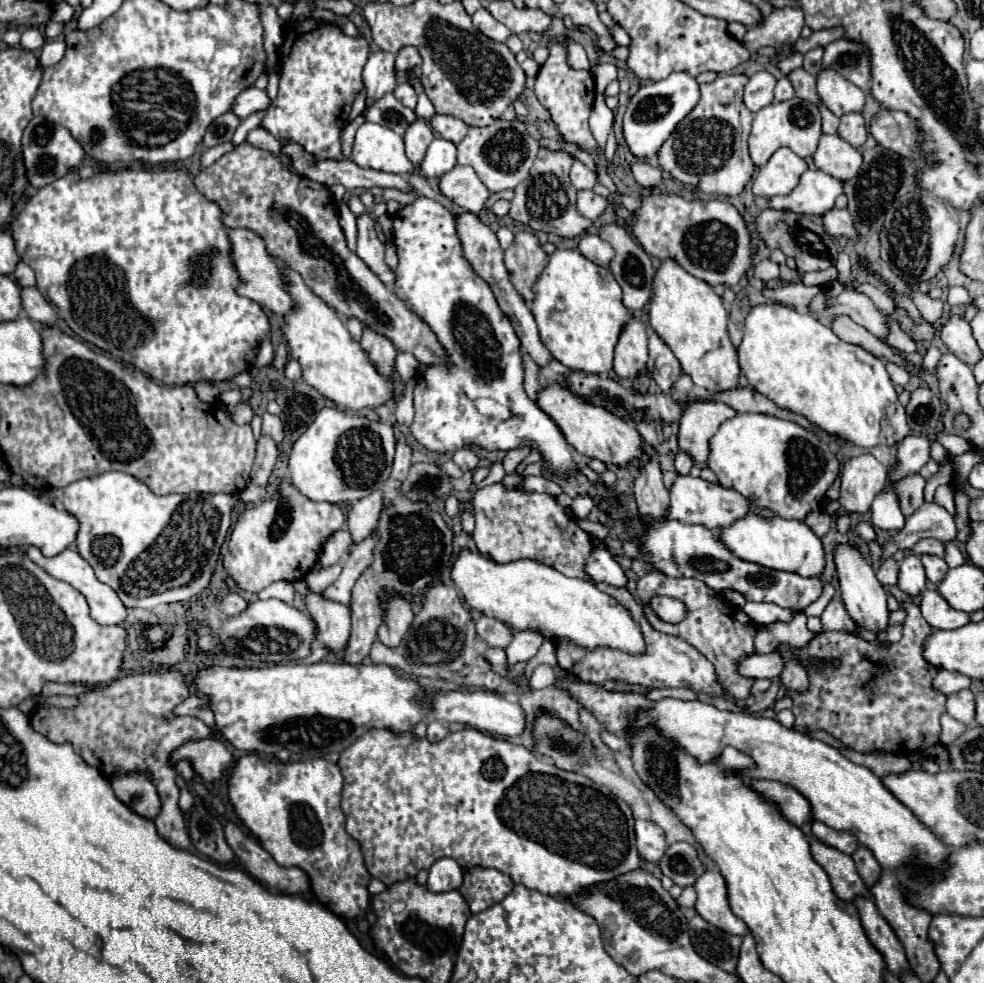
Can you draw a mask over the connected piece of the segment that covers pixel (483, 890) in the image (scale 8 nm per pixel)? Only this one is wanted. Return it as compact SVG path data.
M471 868L465 872L461 894L467 900L473 914L501 902L511 890L513 880L495 868Z

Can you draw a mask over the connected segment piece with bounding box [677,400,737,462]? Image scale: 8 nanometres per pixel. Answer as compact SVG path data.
M693 400L683 406L679 418L679 448L687 452L697 462L707 462L709 456L709 438L717 428L733 418L737 412L715 400Z

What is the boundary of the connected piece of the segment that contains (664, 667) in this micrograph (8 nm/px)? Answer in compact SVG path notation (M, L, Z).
M597 584L597 588L601 588L601 592L609 592L609 596L613 596L615 600L621 600L621 604L625 604L633 612L633 618L641 624L641 628L645 632L647 652L645 652L645 656L637 656L637 658L625 656L625 652L623 654L613 652L609 648L601 648L597 652L581 652L581 648L577 648L575 644L569 644L567 640L555 640L557 662L563 670L567 670L567 672L575 674L577 678L581 678L583 682L591 682L591 684L601 684L607 680L621 680L621 682L639 684L645 688L689 688L693 692L705 692L711 696L727 694L727 690L717 680L715 666L697 648L687 644L679 636L669 636L669 634L657 632L643 616L643 604L633 600L627 588L615 588L609 584Z

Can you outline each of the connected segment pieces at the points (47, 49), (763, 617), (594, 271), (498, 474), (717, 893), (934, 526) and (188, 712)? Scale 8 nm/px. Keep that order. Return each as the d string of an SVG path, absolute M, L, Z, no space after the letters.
M61 40L47 42L47 44L41 48L41 56L39 56L41 66L47 68L47 66L57 64L57 62L63 58L63 52L65 52L65 42L61 42Z
M747 602L743 606L743 612L759 626L765 626L771 622L785 622L795 616L795 612L789 612L787 608L781 608L777 604L755 604L755 602Z
M557 248L549 254L547 266L533 284L533 294L531 312L541 342L555 360L589 374L601 374L613 368L613 350L631 314L621 304L621 288L607 268L593 264L579 250Z
M496 462L490 466L490 473L487 476L486 480L483 480L479 484L472 484L470 487L471 492L476 492L477 490L494 483L501 482L505 477L506 473L504 471L502 463Z
M705 872L699 876L693 884L693 890L697 892L695 910L703 920L729 934L745 936L749 932L745 922L731 912L727 902L727 886L719 872Z
M923 502L911 516L905 518L905 526L897 530L883 546L881 558L891 558L897 550L911 550L921 538L937 538L941 542L955 540L957 528L953 516L937 502Z
M195 687L193 688L193 694L191 694L185 702L181 702L181 704L175 708L175 712L177 712L179 716L199 718L199 720L203 720L207 726L213 726L213 724L215 724L209 698L203 696L203 694L199 694Z

